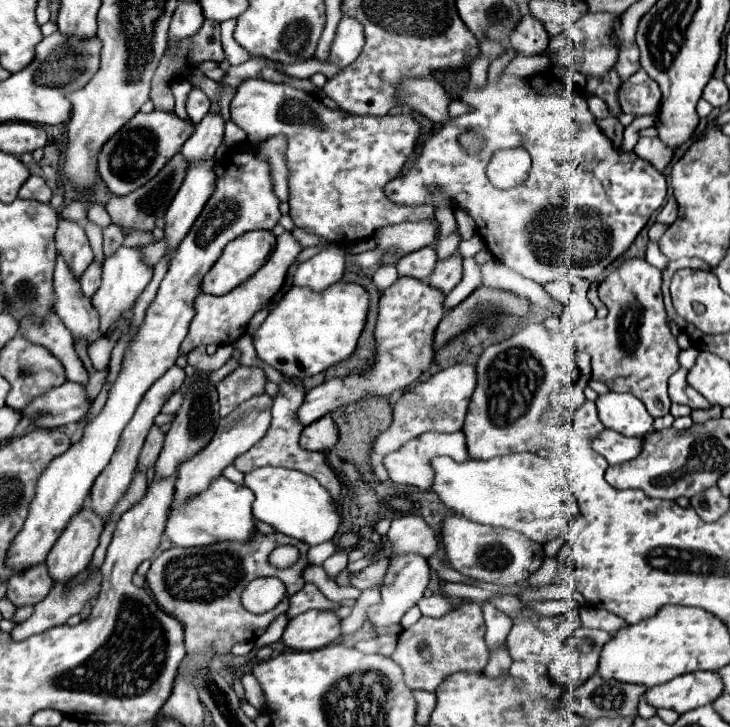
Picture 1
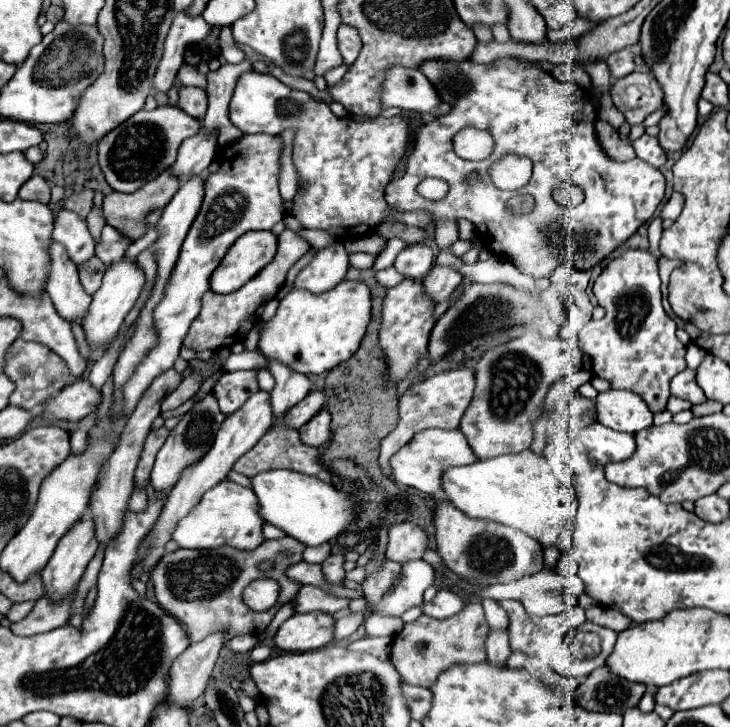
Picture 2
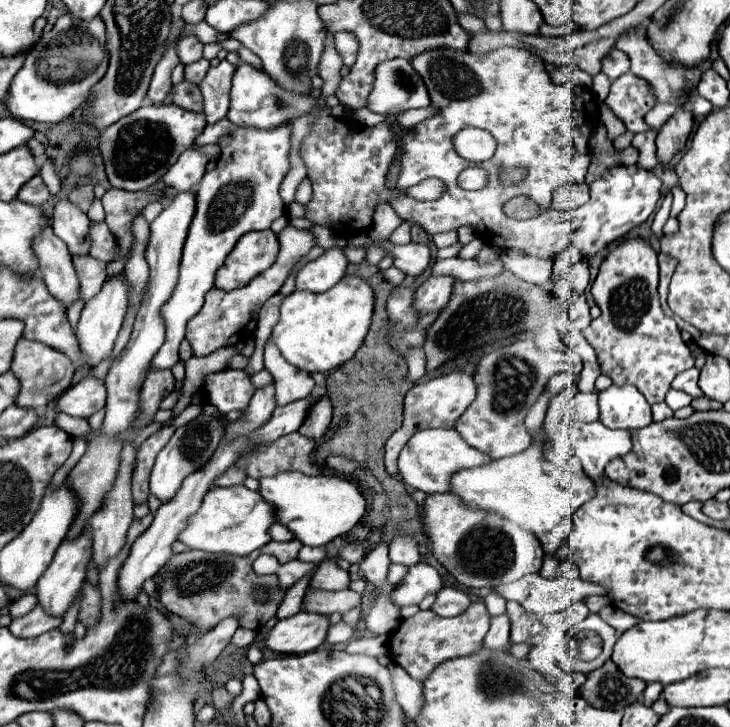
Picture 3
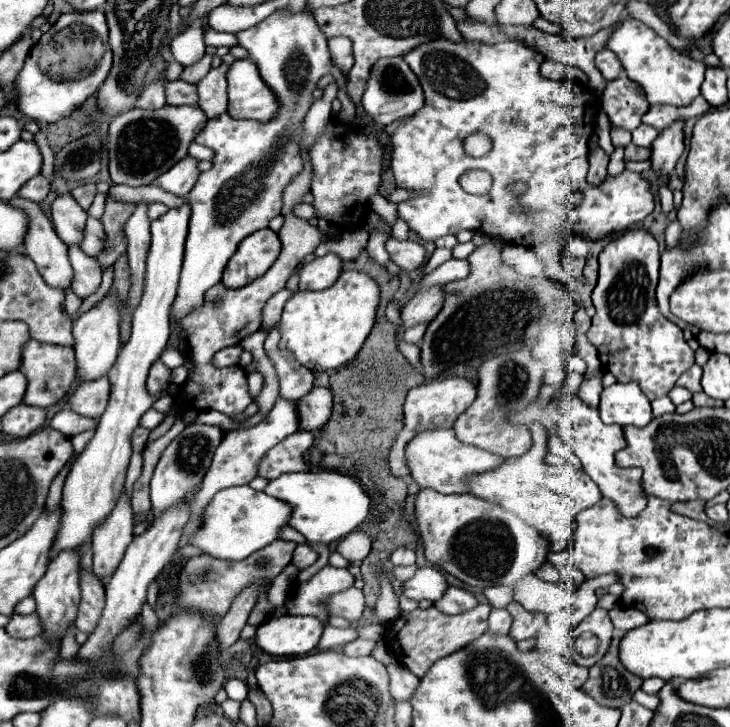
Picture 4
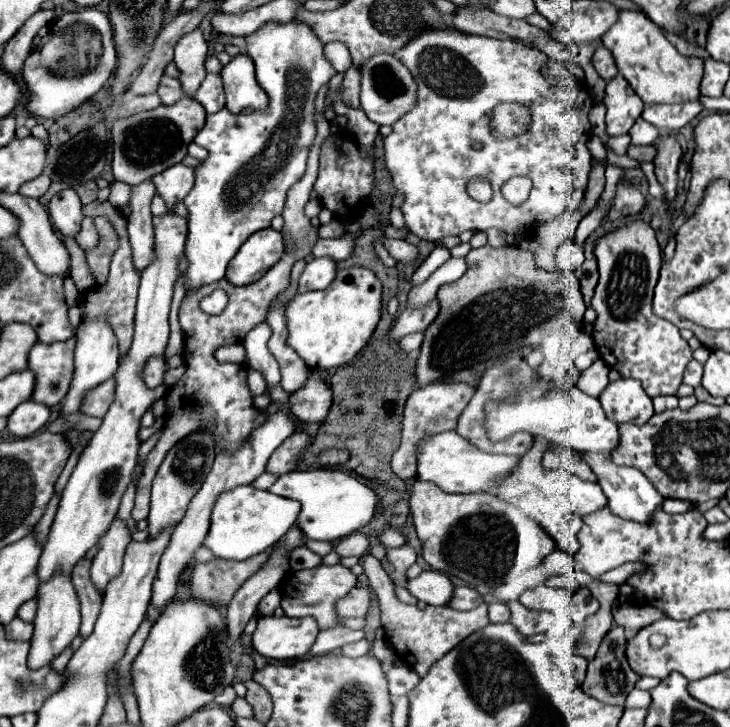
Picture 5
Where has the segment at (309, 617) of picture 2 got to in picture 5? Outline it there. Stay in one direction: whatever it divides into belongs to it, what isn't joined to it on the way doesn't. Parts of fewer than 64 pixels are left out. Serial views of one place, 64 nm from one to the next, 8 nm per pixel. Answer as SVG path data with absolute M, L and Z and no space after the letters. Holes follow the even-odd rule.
M266 616L258 620L252 646L258 654L274 660L302 658L310 652L318 632L316 620L312 618Z

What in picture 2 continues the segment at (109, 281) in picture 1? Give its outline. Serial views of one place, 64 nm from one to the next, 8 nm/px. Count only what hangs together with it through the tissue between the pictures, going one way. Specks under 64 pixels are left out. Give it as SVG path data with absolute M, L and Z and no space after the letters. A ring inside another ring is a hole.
M122 258L120 262L108 266L108 270L104 274L104 282L102 282L100 290L92 296L92 304L88 306L86 316L82 320L82 330L84 330L90 350L108 348L108 344L112 342L112 338L120 330L126 314L136 304L136 300L142 292L142 286L144 286L144 272L138 268L136 262L128 262Z

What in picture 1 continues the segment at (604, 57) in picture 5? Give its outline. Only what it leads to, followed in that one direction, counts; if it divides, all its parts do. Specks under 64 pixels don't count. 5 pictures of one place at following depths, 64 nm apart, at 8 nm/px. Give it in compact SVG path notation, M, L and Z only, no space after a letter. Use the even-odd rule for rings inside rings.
M624 48L618 52L614 70L618 72L618 76L622 80L626 80L628 76L632 76L634 72L640 70L640 62L638 62L638 50L636 48Z

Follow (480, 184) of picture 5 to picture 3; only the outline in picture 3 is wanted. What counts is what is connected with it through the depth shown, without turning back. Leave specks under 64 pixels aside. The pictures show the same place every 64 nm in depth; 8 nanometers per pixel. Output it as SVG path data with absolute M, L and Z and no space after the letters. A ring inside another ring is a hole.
M470 167L461 172L458 184L466 190L479 190L486 186L488 175L479 167Z

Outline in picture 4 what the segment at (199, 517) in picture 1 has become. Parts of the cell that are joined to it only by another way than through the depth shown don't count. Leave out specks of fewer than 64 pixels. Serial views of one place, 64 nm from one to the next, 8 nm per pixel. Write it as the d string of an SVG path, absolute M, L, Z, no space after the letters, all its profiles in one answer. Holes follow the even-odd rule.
M234 486L220 490L206 508L202 530L192 536L192 544L202 548L206 554L224 560L244 560L250 554L262 550L280 536L280 530L288 524L292 506L284 504L266 492L256 492L250 486Z

